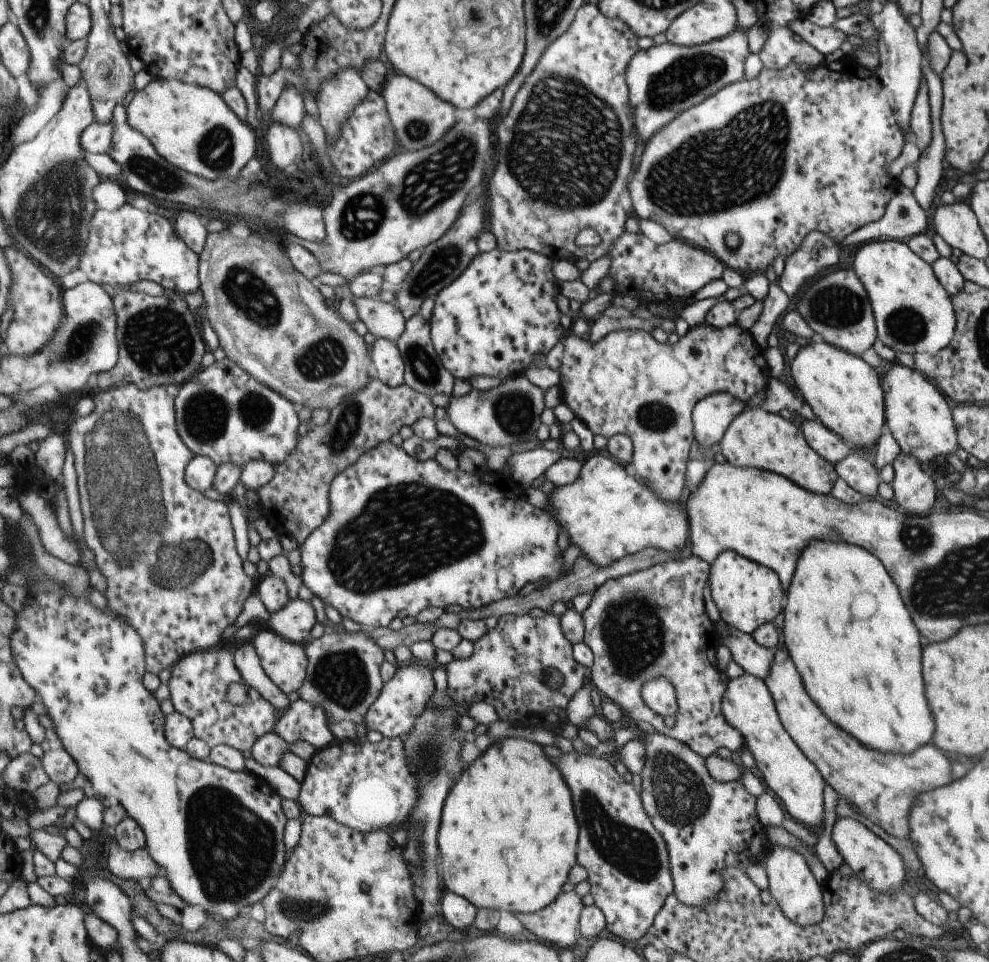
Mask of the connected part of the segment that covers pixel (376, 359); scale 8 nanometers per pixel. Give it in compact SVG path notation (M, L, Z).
M375 339L369 345L369 356L379 382L389 388L403 384L404 364L393 341Z

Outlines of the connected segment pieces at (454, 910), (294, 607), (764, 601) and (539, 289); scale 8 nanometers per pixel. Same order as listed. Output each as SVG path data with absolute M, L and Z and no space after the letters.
M446 890L441 893L439 908L445 922L459 931L472 924L476 913L476 908L470 902Z
M296 597L269 616L267 628L285 640L304 645L309 640L309 632L315 624L315 612L310 602Z
M732 550L719 552L709 564L707 585L719 618L730 628L750 635L761 624L773 622L781 612L783 588L770 568L747 560Z
M491 249L476 254L451 284L435 294L428 320L431 346L453 378L469 381L473 376L498 379L516 376L532 364L535 354L547 354L562 339L565 330L559 325L560 312L555 304L559 288L551 274L551 264L546 256L527 249Z

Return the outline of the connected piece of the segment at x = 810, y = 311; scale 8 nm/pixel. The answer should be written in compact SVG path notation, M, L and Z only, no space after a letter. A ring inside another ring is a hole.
M853 268L838 269L825 276L815 276L801 290L801 297L795 304L795 312L805 320L809 328L819 334L825 344L843 349L843 352L860 356L873 346L877 331L867 298L867 292L859 282Z

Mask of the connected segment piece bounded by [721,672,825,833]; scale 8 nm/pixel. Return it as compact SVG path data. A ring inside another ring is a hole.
M745 672L739 677L728 679L725 692L721 696L721 714L727 720L727 724L735 732L739 732L739 736L743 736L743 742L747 744L751 756L755 758L755 764L765 784L781 800L785 812L799 824L819 833L823 822L821 794L825 782L821 780L817 768L799 752L799 748L793 744L793 740L779 724L775 704L763 680Z

